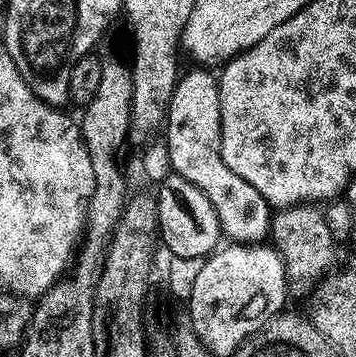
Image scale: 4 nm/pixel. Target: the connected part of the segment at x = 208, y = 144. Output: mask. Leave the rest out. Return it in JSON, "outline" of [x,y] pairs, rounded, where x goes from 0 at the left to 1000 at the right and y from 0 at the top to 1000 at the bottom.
{"outline":[[[570,185],[542,196],[517,199],[492,227],[480,283],[469,289],[463,401],[483,485],[551,515],[587,555],[610,599],[615,647],[640,675],[725,686],[753,669],[767,585],[677,487],[643,476],[621,420],[621,275],[607,204]]]}

